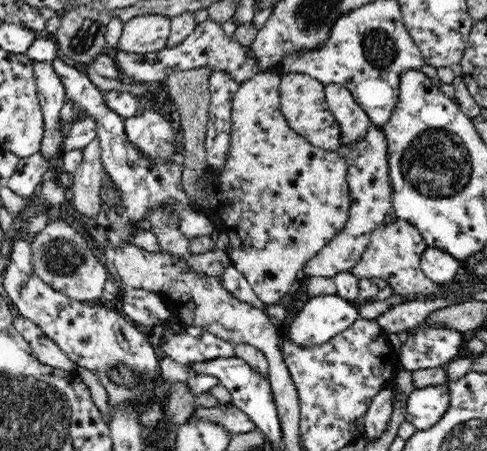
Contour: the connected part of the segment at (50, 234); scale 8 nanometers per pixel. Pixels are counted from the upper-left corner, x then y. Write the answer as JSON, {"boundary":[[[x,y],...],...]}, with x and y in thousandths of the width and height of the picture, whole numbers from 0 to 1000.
{"boundary":[[[109,490],[62,530],[66,583],[74,608],[107,639],[164,670],[207,672],[218,619],[218,594],[191,559],[183,530],[142,490]]]}

